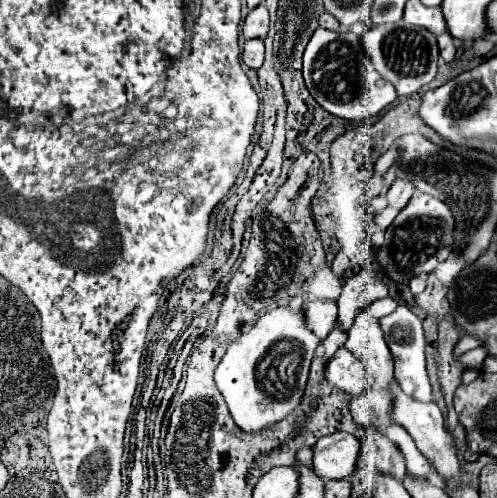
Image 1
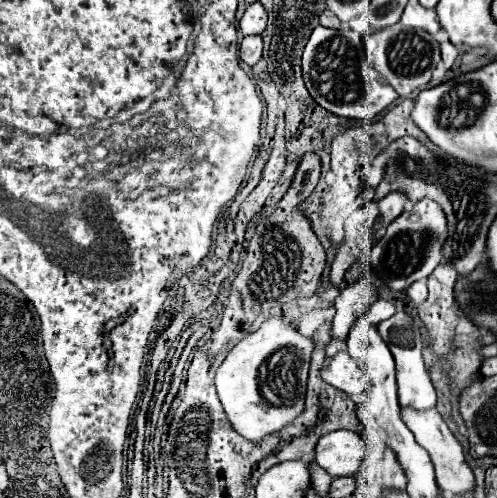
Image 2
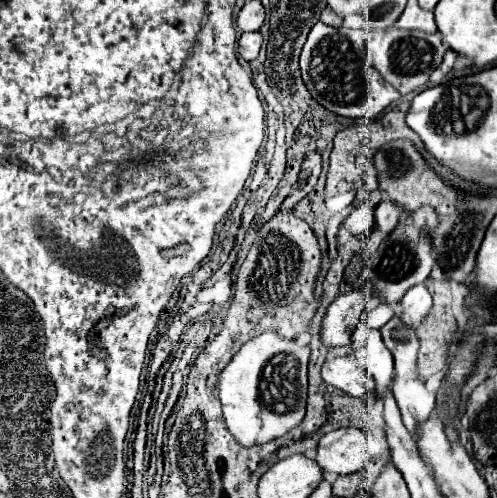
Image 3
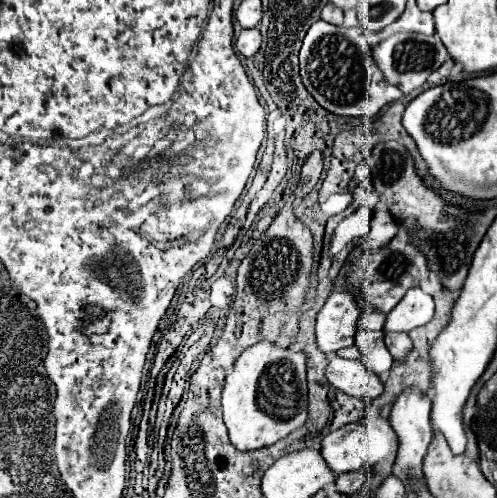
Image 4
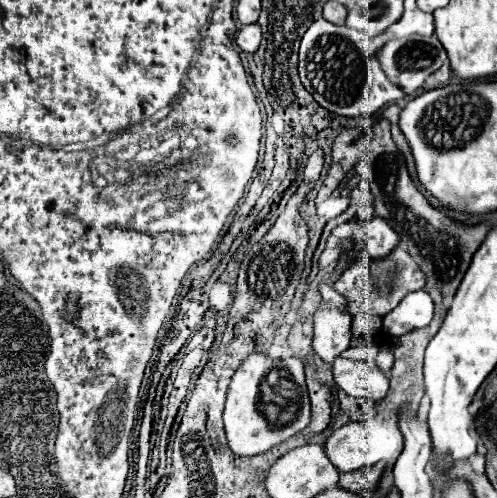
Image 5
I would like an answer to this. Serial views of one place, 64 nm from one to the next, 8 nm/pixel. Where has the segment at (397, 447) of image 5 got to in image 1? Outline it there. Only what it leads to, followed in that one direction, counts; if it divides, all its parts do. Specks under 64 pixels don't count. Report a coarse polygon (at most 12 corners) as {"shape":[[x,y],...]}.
{"shape":[[348,432],[324,436],[314,446],[320,478],[350,478],[360,440]]}

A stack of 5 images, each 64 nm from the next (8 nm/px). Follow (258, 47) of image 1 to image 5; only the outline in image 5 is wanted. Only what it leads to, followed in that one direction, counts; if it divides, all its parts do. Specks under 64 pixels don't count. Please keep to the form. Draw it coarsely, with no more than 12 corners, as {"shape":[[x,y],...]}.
{"shape":[[248,24],[238,32],[236,44],[244,52],[258,50],[260,24]]}

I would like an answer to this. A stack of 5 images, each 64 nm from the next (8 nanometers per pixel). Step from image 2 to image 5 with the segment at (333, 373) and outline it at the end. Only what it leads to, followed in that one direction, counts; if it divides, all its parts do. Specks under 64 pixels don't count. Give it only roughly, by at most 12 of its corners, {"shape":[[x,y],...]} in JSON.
{"shape":[[336,358],[336,384],[378,402],[390,380],[372,362]]}

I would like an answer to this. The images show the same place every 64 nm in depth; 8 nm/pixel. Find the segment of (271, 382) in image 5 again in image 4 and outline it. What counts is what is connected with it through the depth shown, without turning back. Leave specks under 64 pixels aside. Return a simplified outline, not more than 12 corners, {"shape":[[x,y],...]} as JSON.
{"shape":[[268,342],[226,374],[222,410],[240,452],[308,418],[306,356]]}

